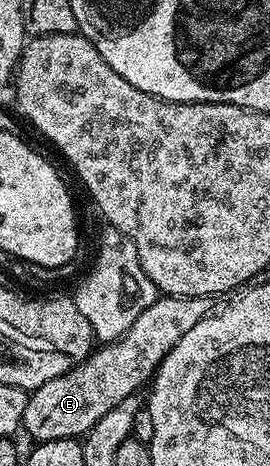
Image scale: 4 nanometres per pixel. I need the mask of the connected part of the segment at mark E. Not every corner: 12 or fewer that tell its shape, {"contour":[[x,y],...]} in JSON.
{"contour":[[160,295],[120,340],[27,398],[40,444],[86,436],[212,311]]}

